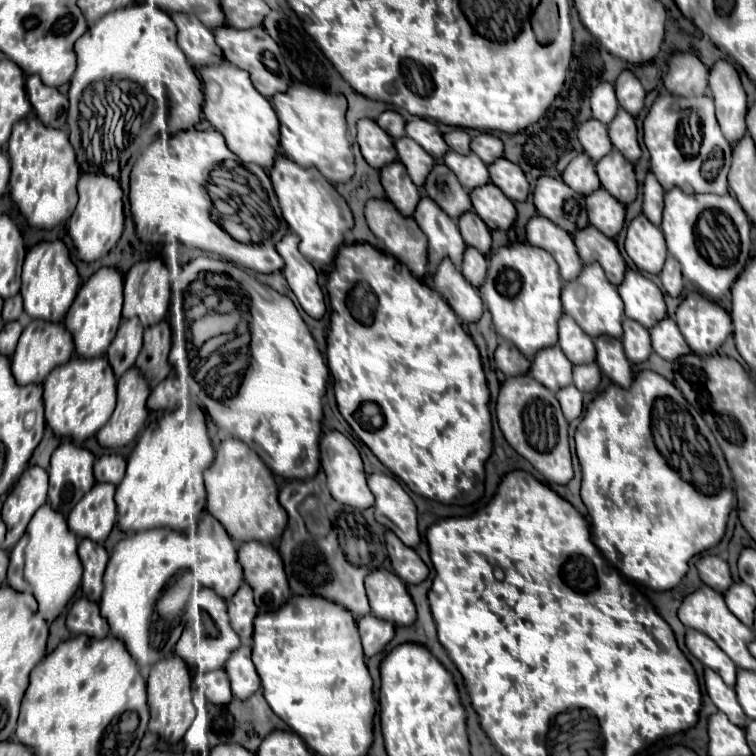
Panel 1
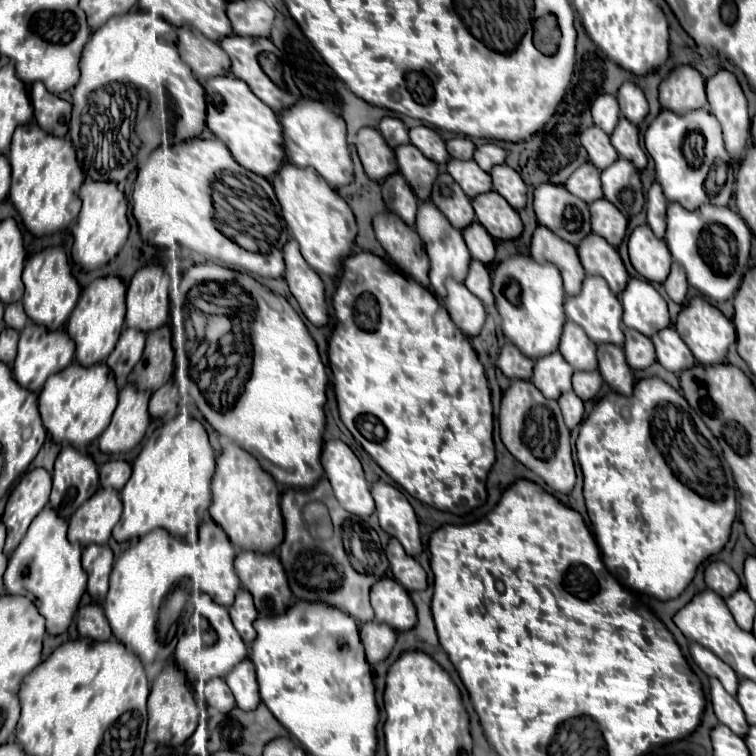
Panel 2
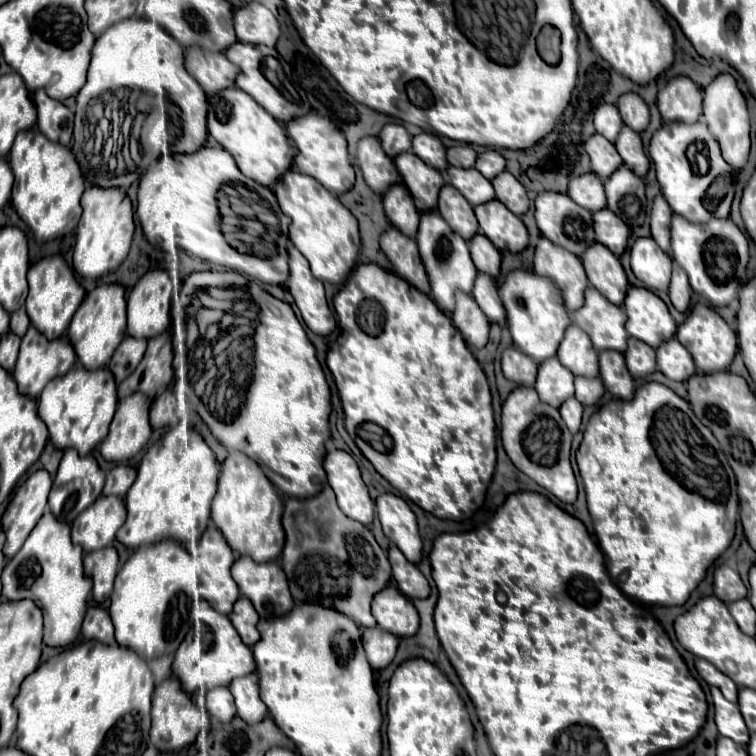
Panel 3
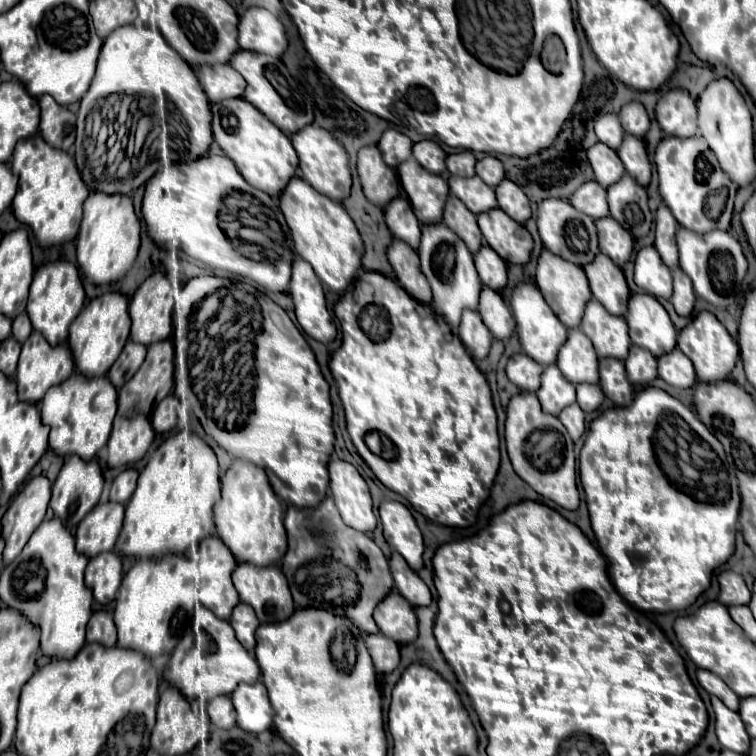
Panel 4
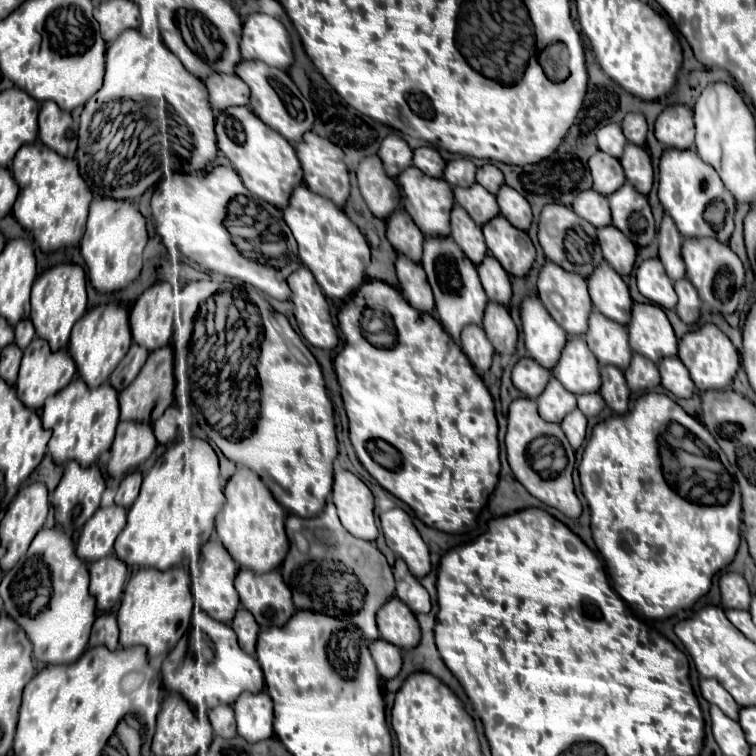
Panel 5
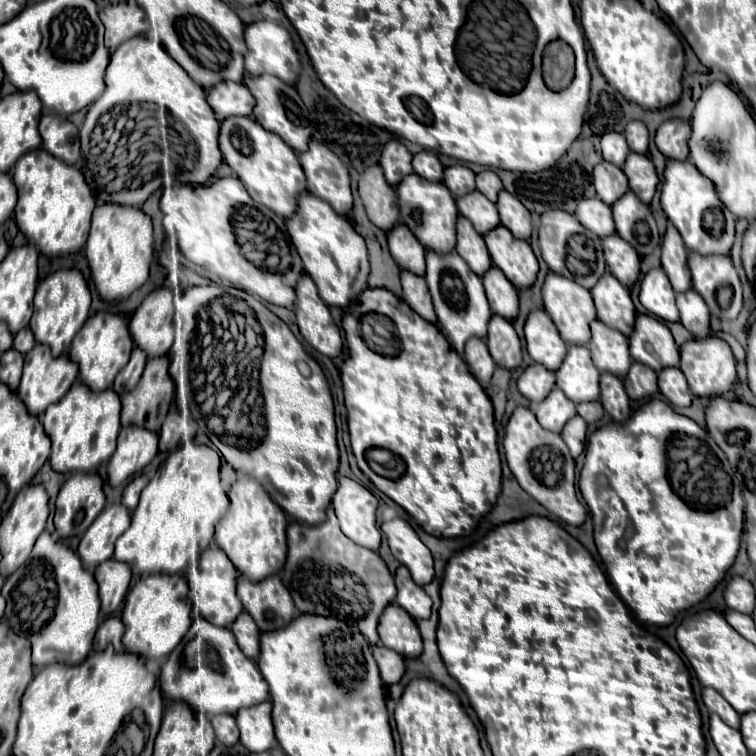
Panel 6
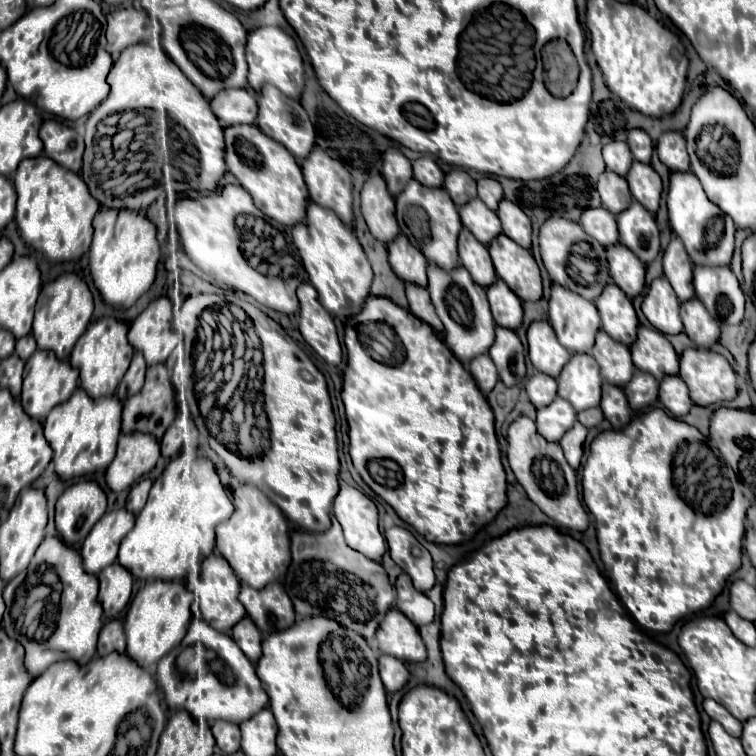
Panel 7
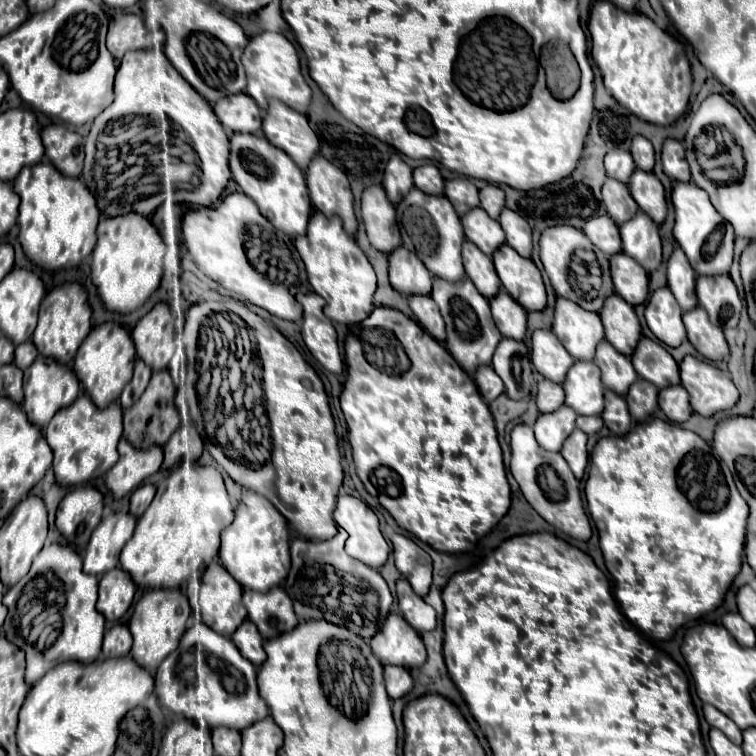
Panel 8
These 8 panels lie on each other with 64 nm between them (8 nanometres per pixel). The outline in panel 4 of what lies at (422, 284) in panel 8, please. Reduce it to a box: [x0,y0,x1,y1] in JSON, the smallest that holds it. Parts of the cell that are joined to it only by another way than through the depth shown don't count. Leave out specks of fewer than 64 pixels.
[384,196,420,248]

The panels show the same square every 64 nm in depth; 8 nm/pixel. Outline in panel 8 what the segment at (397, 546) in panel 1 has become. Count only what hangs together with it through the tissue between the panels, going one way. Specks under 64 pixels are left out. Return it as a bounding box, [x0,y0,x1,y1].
[396,578,436,632]

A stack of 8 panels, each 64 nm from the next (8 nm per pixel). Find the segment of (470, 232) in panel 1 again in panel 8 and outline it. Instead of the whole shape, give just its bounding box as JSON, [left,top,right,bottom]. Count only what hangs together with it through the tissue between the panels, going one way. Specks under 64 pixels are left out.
[490,292,526,340]

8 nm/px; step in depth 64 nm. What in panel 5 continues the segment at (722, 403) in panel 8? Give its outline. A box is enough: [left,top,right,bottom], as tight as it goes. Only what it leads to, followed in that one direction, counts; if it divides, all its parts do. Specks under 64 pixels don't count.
[678,322,740,392]

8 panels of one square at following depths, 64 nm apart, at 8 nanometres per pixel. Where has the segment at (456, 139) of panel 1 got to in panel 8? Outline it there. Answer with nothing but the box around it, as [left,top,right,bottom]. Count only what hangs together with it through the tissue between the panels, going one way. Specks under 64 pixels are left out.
[446,176,478,216]

